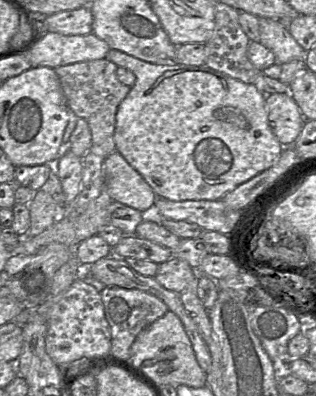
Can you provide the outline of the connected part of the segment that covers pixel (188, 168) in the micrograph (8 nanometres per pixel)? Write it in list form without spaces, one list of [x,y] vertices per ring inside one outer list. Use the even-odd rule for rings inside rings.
[[[110,49],[105,57],[135,75],[135,83],[118,106],[115,148],[150,185],[158,198],[171,201],[220,200],[226,193],[273,166],[283,146],[272,132],[266,95],[247,84],[205,65],[159,65]]]

